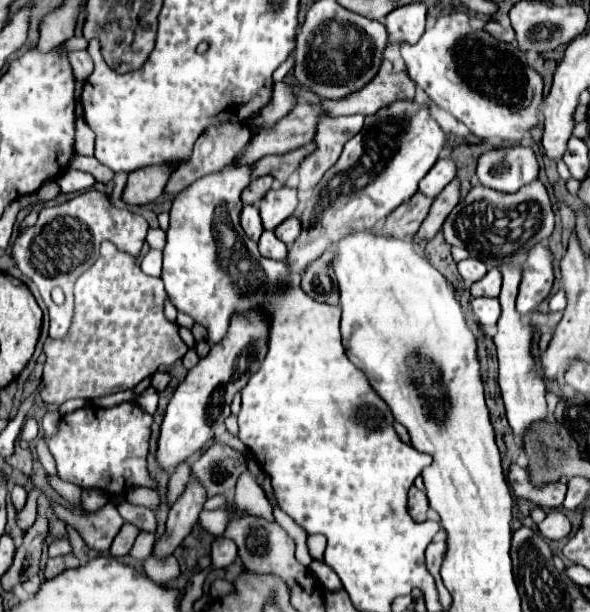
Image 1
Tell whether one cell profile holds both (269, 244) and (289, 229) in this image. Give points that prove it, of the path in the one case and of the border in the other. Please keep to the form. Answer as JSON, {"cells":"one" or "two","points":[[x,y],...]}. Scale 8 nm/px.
{"cells":"two","points":[[274,231],[275,235],[282,242],[284,242],[284,244],[286,244],[287,247],[289,247]]}

